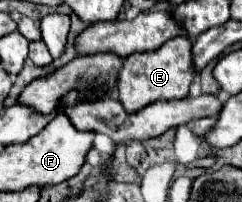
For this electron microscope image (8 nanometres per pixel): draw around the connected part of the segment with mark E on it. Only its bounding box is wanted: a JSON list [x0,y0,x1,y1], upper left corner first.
[118,36,194,112]

